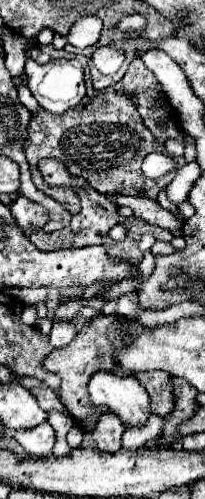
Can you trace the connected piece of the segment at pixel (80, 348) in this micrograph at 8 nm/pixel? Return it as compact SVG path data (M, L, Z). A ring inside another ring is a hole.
M97 315L95 317L95 325L89 325L85 327L67 347L61 347L61 349L53 349L51 355L47 355L47 359L43 359L43 367L55 375L59 375L61 379L61 387L59 387L59 395L65 403L65 407L69 409L71 417L77 419L77 421L85 421L87 423L87 431L93 429L93 425L97 423L99 415L105 413L105 409L97 409L91 405L89 401L89 393L87 393L87 381L89 377L95 373L95 371L111 371L111 373L117 373L117 375L127 375L125 371L121 371L113 357L111 357L111 351L113 351L113 343L107 341L105 337L105 331L107 327L111 327L111 323L115 321L115 317L107 317L107 315Z

